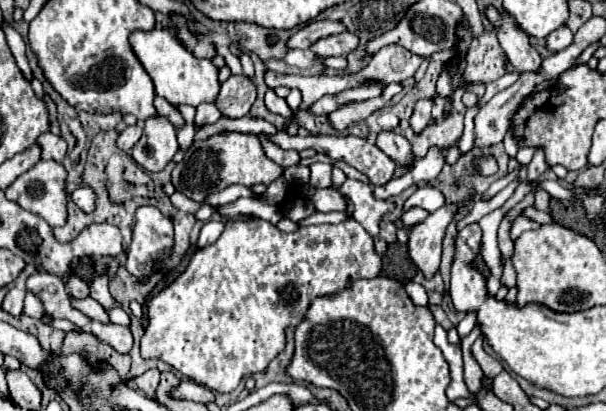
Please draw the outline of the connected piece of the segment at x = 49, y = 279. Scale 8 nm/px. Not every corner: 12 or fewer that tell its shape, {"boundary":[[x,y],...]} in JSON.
{"boundary":[[35,273],[27,281],[53,317],[89,331],[89,317],[77,311],[63,281]]}

